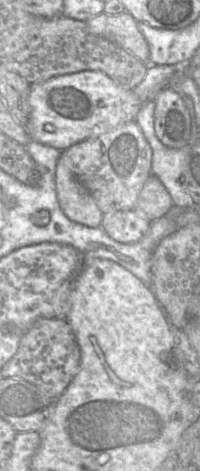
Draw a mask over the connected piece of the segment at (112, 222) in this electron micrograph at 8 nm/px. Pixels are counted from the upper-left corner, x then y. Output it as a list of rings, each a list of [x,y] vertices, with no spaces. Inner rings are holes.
[[[136,209],[111,211],[103,215],[101,228],[119,243],[140,241],[149,231],[151,221]]]

